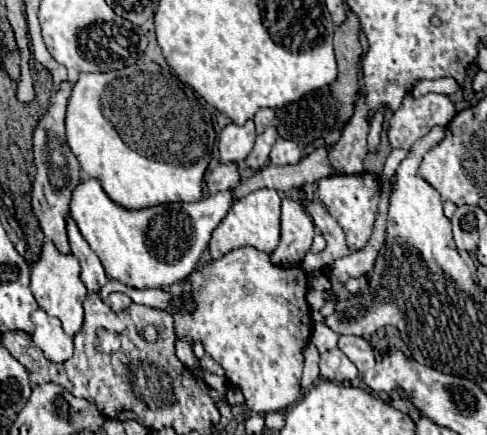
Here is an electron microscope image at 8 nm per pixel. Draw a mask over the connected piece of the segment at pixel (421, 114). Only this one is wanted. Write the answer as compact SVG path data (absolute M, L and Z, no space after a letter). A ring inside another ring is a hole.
M406 94L402 106L390 118L388 140L392 148L410 150L410 146L428 134L434 126L448 126L456 108L446 94L426 94L412 98Z

